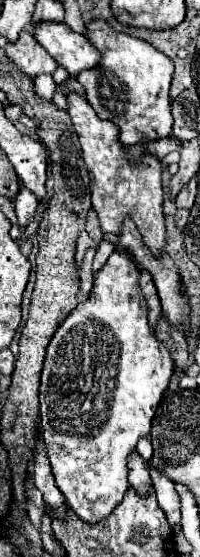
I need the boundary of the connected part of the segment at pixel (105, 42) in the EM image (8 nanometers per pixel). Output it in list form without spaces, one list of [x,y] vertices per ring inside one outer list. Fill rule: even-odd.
[[[94,18],[86,24],[86,36],[98,48],[102,60],[96,68],[82,70],[76,80],[84,86],[94,112],[104,120],[112,120],[120,128],[120,140],[126,146],[170,136],[172,114],[168,90],[174,74],[172,60],[152,44],[114,30],[102,18]]]

